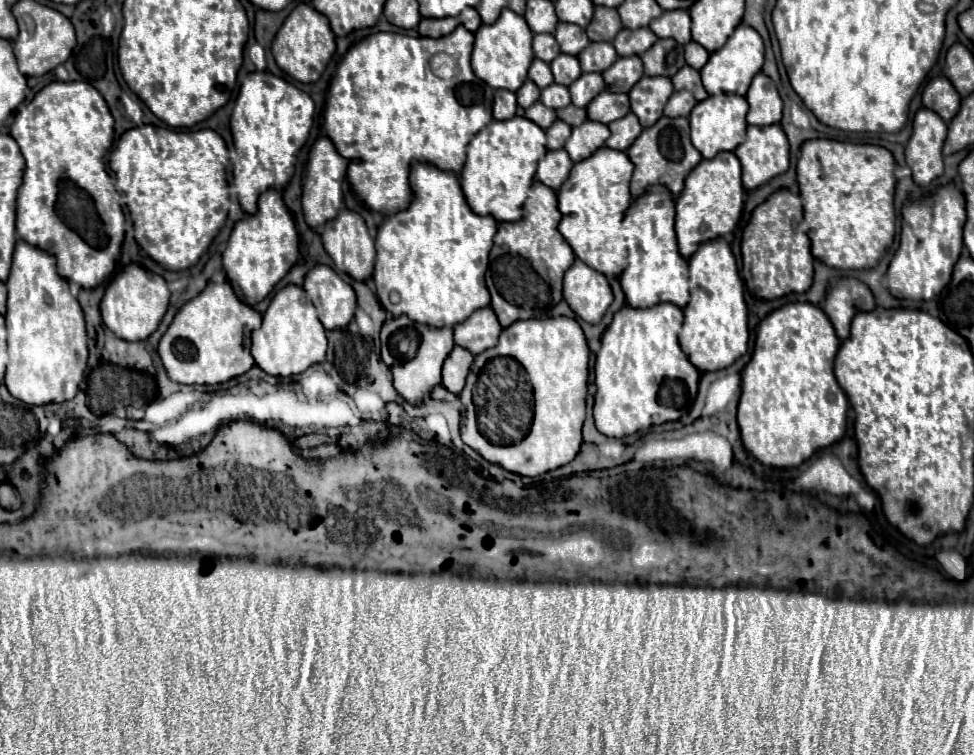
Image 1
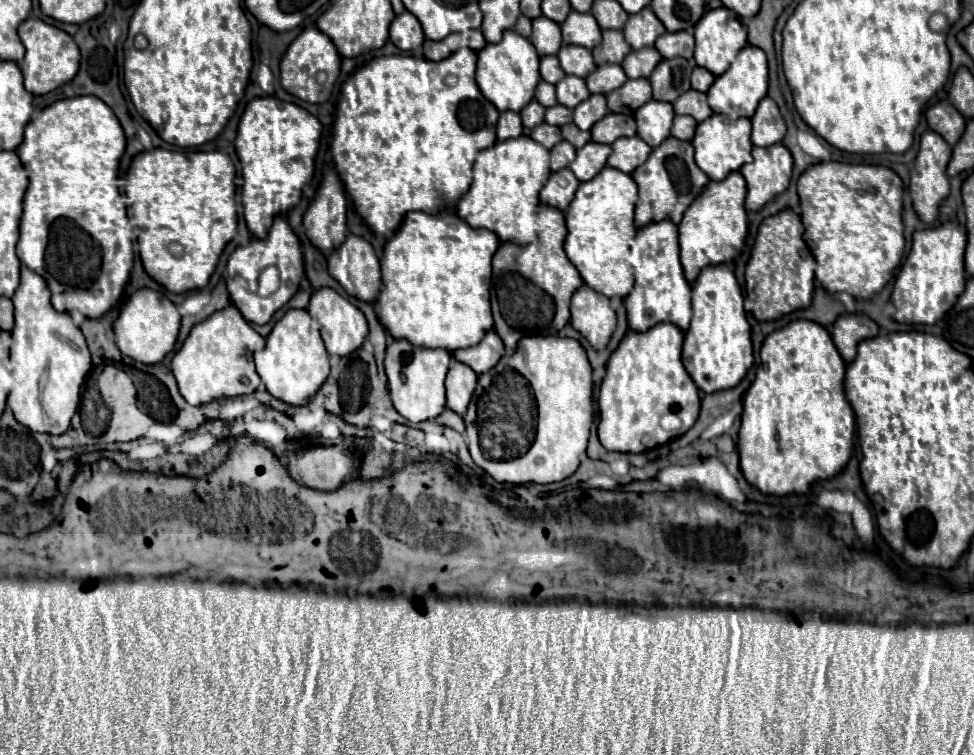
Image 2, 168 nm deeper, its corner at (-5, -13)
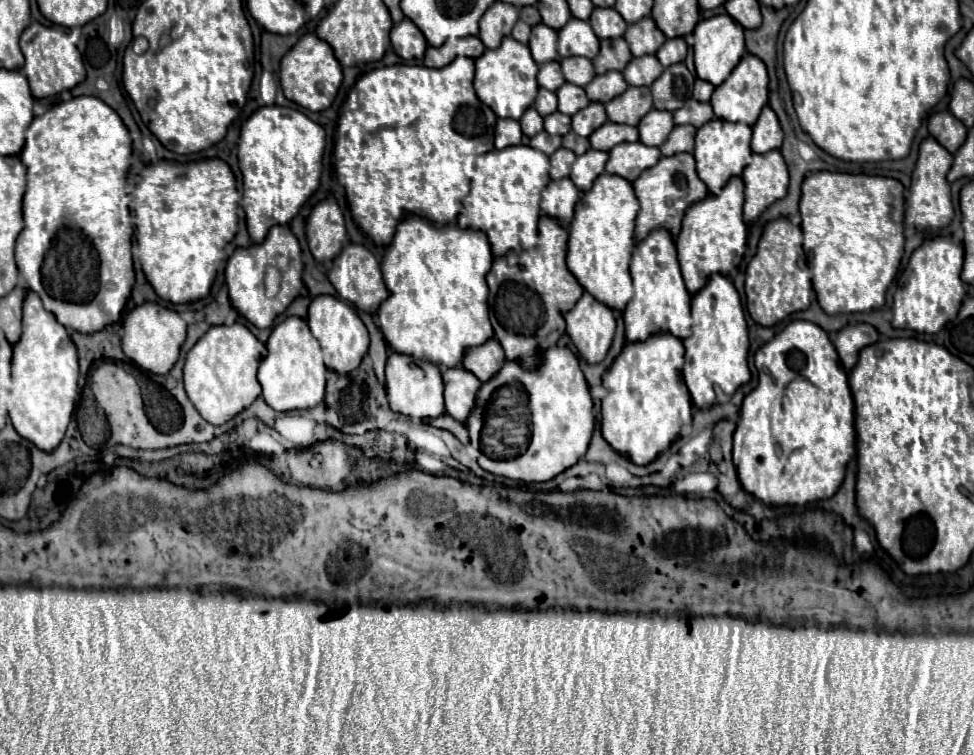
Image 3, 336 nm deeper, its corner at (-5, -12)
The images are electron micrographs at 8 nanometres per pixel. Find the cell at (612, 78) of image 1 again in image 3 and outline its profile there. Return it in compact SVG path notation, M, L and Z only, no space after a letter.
M627 87L625 93L617 95L605 105L609 121L627 123L627 125L637 125L641 117L647 111L651 111L651 107L653 101L649 87Z

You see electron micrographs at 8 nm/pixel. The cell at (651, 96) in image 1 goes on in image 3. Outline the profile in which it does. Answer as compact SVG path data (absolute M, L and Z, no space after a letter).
M651 109L637 125L639 141L653 145L653 147L661 147L667 141L673 127L675 127L675 123L673 123L673 115L669 111Z

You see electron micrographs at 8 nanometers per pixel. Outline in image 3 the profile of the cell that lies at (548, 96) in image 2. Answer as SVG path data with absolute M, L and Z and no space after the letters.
M541 87L539 93L537 93L537 99L535 99L533 107L545 117L545 115L549 115L551 111L557 111L557 95L555 95L553 91Z

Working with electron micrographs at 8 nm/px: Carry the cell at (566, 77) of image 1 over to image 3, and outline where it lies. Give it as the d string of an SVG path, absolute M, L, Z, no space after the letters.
M563 83L563 87L557 89L557 99L559 99L559 111L565 115L575 115L575 111L587 107L589 99L583 87L575 83Z

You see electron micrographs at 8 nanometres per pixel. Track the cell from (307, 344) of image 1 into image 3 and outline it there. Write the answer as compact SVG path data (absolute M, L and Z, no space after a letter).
M287 317L269 335L267 357L259 365L257 379L263 387L263 399L277 411L293 411L315 407L325 395L327 367L319 341L311 335L307 321L301 317Z

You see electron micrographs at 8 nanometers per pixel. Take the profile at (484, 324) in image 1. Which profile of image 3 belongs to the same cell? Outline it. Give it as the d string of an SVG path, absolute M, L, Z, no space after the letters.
M493 337L479 347L469 347L463 357L463 367L467 367L467 371L471 371L479 381L491 379L491 375L495 375L495 371L499 371L503 363L505 363L503 347Z

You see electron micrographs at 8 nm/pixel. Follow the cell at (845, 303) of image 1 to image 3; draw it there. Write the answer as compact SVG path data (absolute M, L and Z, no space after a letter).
M857 323L857 325L847 325L843 327L837 337L835 337L835 349L839 353L841 365L845 371L851 371L855 365L855 359L859 351L879 339L879 333L873 325L867 323Z

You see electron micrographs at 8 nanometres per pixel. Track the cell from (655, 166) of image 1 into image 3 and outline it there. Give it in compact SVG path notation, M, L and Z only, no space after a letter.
M677 153L671 157L661 157L657 161L657 165L649 167L633 181L633 189L641 203L641 211L635 221L635 237L637 239L645 239L649 235L649 231L653 231L657 227L667 229L675 237L679 233L685 209L691 203L705 199L709 193L707 185L699 179L699 175L695 171L695 159L691 153Z

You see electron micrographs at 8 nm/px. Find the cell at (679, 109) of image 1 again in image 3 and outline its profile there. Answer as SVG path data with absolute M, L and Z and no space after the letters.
M675 125L669 139L659 147L663 155L675 155L675 153L691 153L693 151L693 139L695 139L695 127L693 125Z

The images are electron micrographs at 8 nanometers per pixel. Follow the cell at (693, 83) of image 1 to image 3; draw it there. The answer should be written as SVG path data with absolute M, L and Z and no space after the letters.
M687 99L687 103L673 113L673 119L675 123L691 123L695 127L701 127L703 123L711 121L715 117L715 113L711 111L711 105L709 103L701 103L697 99Z

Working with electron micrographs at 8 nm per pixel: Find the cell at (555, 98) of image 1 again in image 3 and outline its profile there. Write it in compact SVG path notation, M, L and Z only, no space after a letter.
M559 111L545 117L545 131L551 135L565 135L571 131L571 117Z

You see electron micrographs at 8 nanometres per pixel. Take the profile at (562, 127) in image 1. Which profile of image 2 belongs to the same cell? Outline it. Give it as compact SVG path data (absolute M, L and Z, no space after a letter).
M559 142L555 148L551 148L551 170L557 172L561 168L567 168L575 160L575 148L569 142Z

